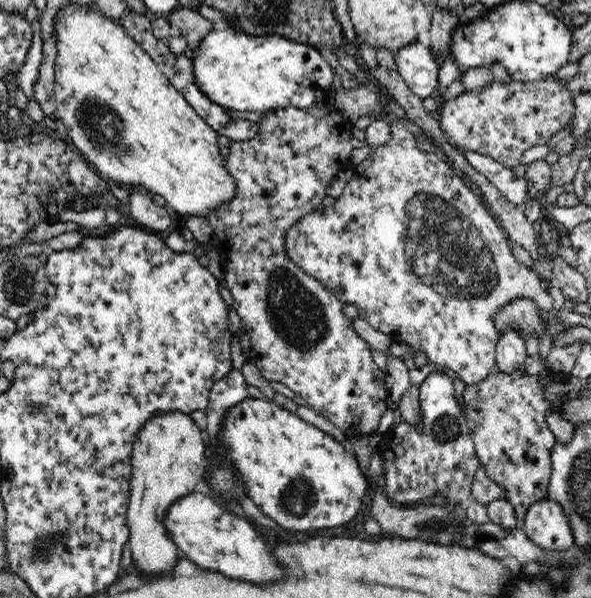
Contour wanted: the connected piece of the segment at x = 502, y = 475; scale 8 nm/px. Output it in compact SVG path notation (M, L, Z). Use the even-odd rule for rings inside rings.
M495 367L481 384L466 385L461 412L470 427L477 460L484 466L487 477L507 491L505 500L515 506L519 527L523 527L529 506L549 495L550 455L558 442L546 423L546 417L559 411L565 402L546 399L543 381L562 384L569 378L545 371L538 376L528 376L525 367L503 374ZM543 376L548 379L543 380Z

